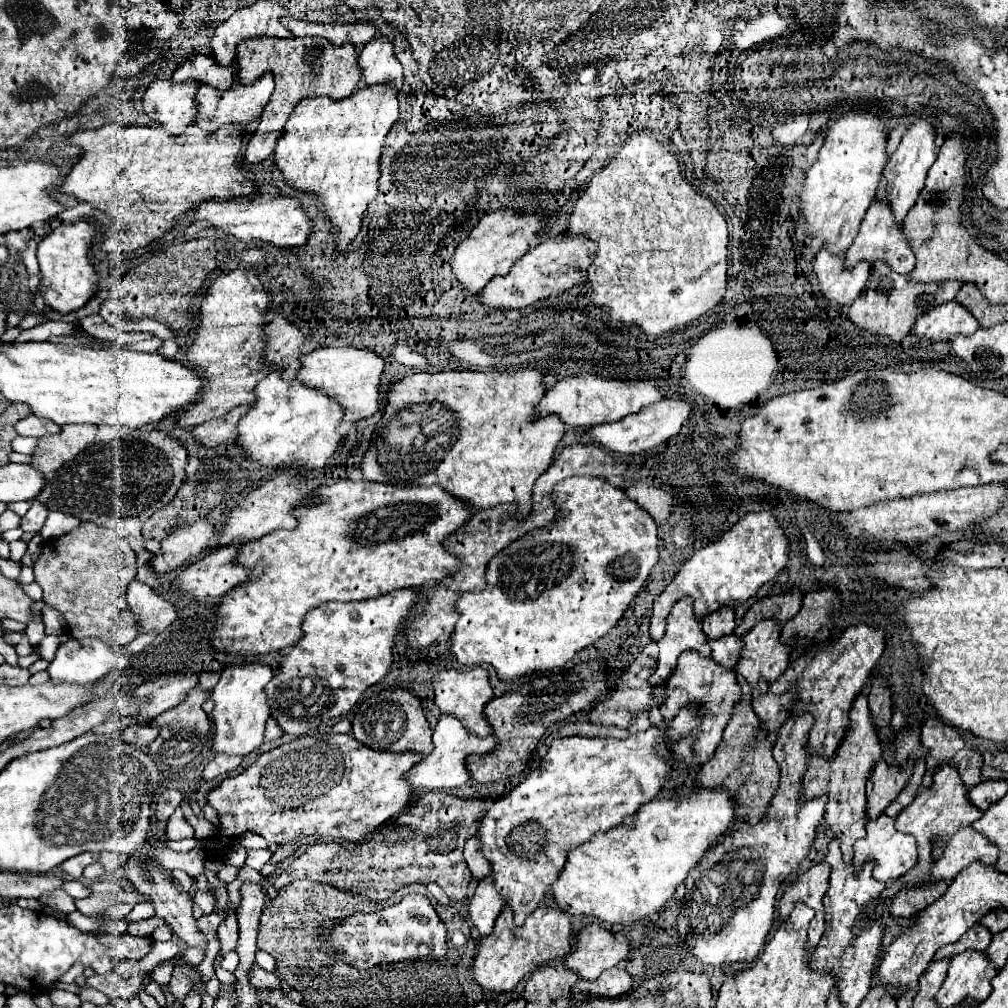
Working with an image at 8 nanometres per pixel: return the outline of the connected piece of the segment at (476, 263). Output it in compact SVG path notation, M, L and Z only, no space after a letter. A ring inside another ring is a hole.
M513 208L485 214L449 258L451 270L457 282L463 286L463 290L467 290L469 294L477 294L493 276L507 274L507 270L515 264L515 260L519 260L531 248L533 242L535 244L539 242L539 232L543 228L543 222L545 216L541 214L521 216Z

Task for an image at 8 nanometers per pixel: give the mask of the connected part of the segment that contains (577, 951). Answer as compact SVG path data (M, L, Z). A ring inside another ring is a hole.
M591 924L577 932L577 944L565 956L565 968L577 972L581 980L595 980L603 970L625 960L627 952L629 944L623 938Z

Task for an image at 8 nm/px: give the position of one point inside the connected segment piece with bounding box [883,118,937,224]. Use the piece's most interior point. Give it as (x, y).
(905, 173)

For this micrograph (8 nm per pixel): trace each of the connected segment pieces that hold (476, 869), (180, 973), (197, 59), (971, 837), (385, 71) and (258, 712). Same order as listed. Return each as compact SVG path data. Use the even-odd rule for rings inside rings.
M473 836L473 838L469 838L465 842L465 860L469 864L469 870L473 874L473 880L483 880L485 876L491 874L489 862L479 852L479 840L477 840L477 836Z
M175 966L173 978L169 982L171 994L175 996L175 1000L183 1000L187 996L187 992L193 990L193 982L199 982L199 980L201 980L201 976L197 974L197 968Z
M197 54L197 56L187 58L181 66L177 66L171 80L173 82L197 80L199 84L207 84L217 90L227 90L233 84L233 76L235 76L235 72L231 66L223 68L211 56Z
M955 766L939 768L937 774L933 776L933 786L927 792L919 794L895 818L895 828L899 832L903 832L903 834L911 834L917 840L919 862L903 878L899 878L893 884L889 884L881 892L879 900L891 902L905 888L915 888L915 886L929 884L929 882L939 882L939 880L951 882L971 862L981 862L981 864L989 864L989 866L995 864L995 858L997 858L999 850L995 850L995 846L991 846L991 842L987 842L987 838L983 838L979 832L969 828L981 816L983 816L983 812L979 808L973 808L971 802L967 800L967 788L963 786ZM935 842L945 842L943 852L941 852L939 858L933 856L933 844Z
M385 36L371 40L359 54L359 68L363 76L361 86L391 84L395 90L401 90L403 66L393 54L393 44Z
M249 664L249 666L229 666L223 670L221 680L217 682L211 698L215 702L211 720L213 720L213 744L211 750L215 754L227 756L247 756L263 744L265 722L271 714L265 696L265 684L273 678L273 670L269 666Z

